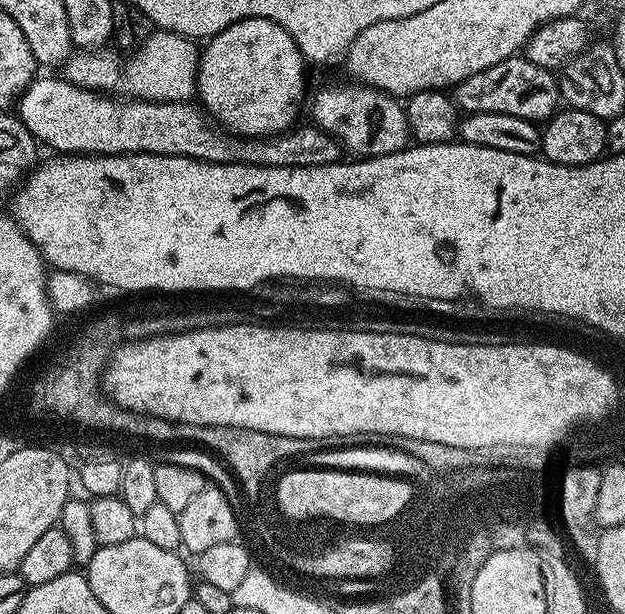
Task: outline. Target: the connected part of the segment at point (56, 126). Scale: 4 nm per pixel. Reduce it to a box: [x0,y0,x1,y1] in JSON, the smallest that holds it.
[18,75,342,167]

